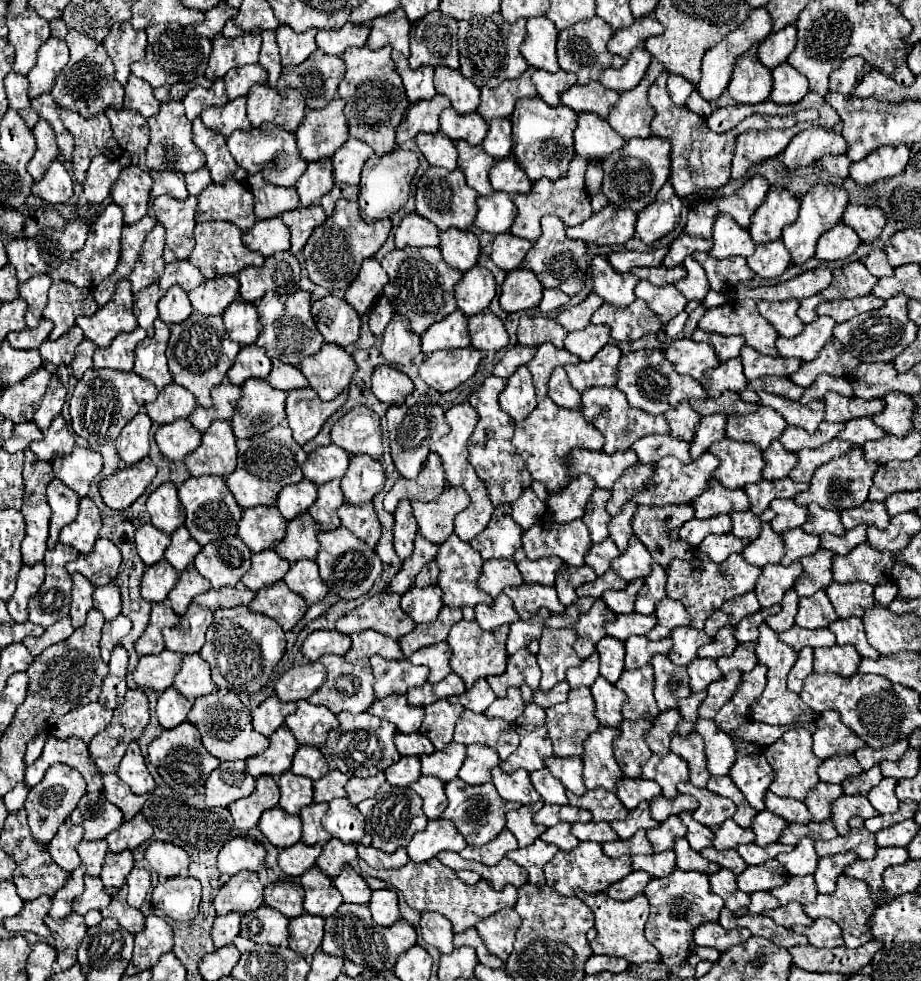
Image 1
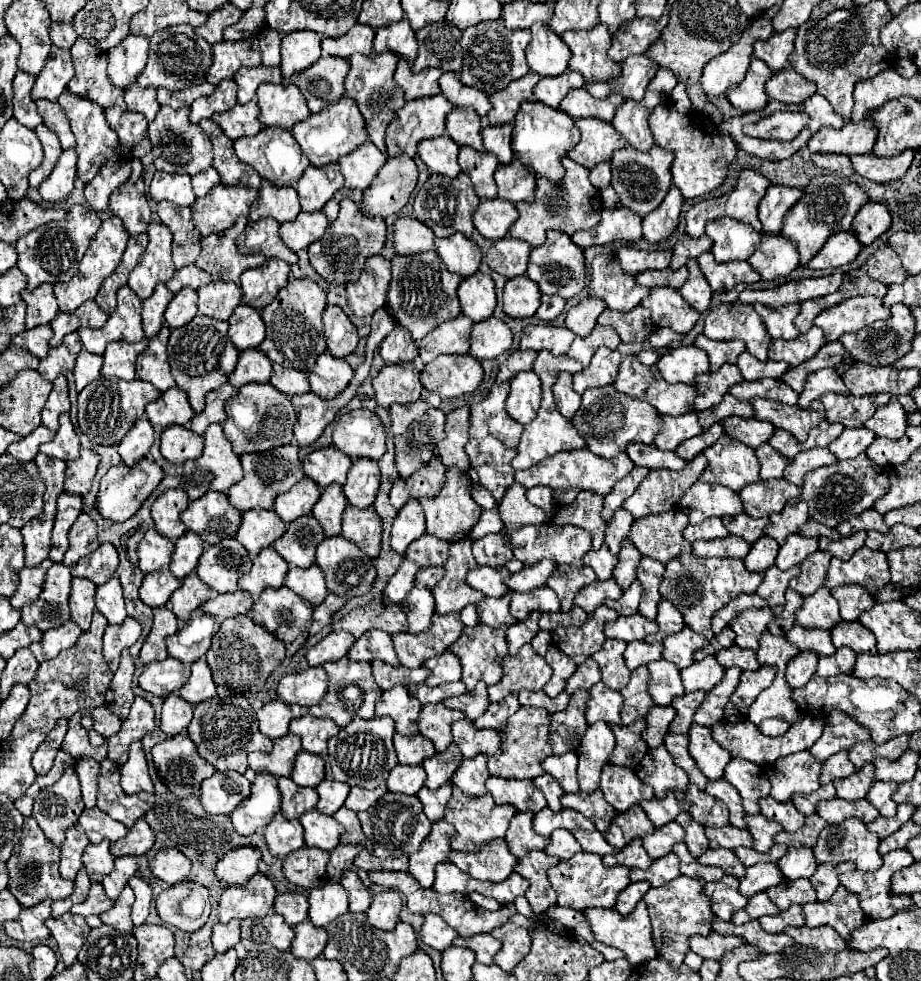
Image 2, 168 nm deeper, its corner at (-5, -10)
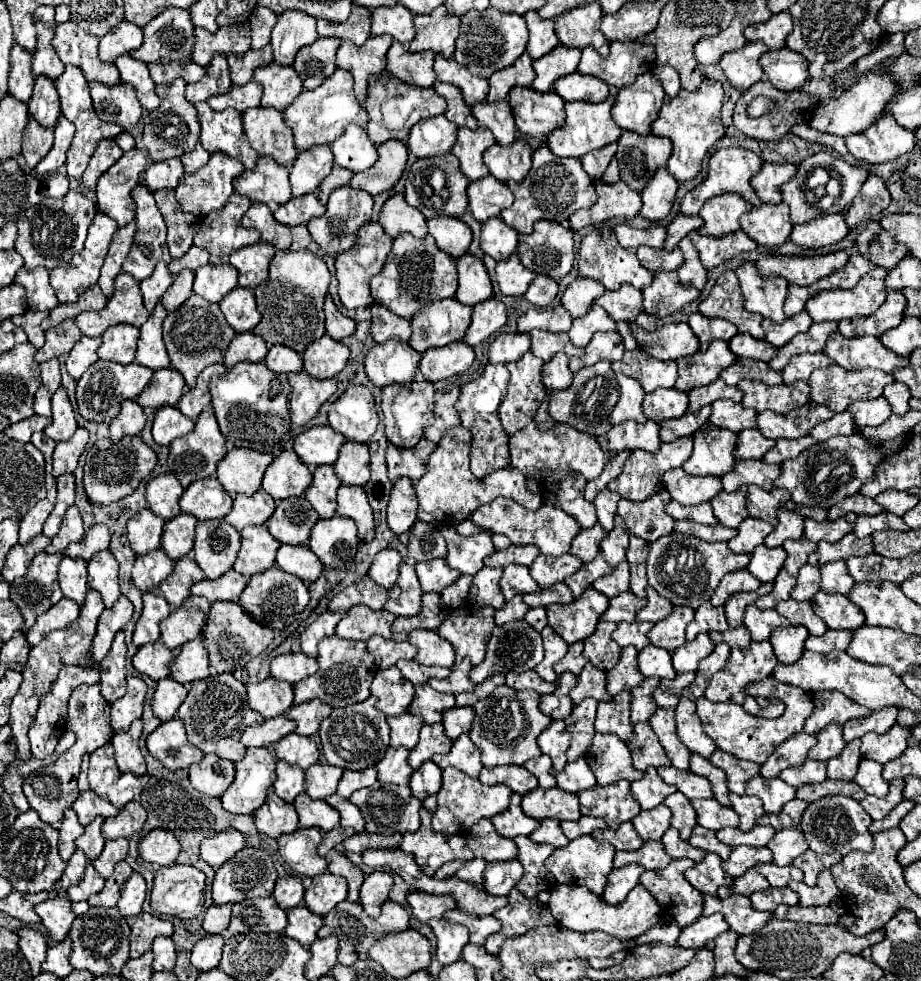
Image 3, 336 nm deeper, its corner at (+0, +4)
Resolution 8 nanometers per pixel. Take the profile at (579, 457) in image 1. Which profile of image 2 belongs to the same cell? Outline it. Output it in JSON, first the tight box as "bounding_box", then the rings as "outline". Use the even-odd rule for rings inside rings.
{"bounding_box":[516,448,634,506],"outline":[[[584,448],[584,450],[572,450],[572,452],[558,452],[550,458],[544,458],[538,466],[534,466],[534,470],[518,470],[516,482],[520,482],[524,488],[532,488],[538,484],[550,486],[554,492],[556,504],[566,506],[568,502],[574,502],[576,494],[582,490],[590,490],[590,492],[606,496],[614,488],[614,484],[618,480],[622,480],[632,468],[634,468],[634,464],[630,462],[628,454],[624,454],[624,452],[612,460],[604,460],[604,458],[598,458],[596,454],[592,454],[588,448]]]}

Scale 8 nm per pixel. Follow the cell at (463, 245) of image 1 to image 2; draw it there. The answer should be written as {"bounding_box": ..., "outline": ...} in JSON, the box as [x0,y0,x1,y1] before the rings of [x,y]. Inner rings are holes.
{"bounding_box":[436,234,482,278],"outline":[[[454,234],[448,238],[436,238],[436,252],[440,254],[446,268],[464,278],[478,272],[482,254],[476,242],[462,234]]]}

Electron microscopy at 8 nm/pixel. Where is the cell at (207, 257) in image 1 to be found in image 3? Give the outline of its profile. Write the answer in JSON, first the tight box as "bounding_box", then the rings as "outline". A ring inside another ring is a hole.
{"bounding_box":[195,192,261,264],"outline":[[[233,192],[223,208],[213,210],[203,218],[201,230],[195,236],[195,246],[205,248],[211,254],[211,264],[225,264],[233,250],[261,240],[257,230],[241,226],[241,218],[249,206],[251,200],[247,196]]]}

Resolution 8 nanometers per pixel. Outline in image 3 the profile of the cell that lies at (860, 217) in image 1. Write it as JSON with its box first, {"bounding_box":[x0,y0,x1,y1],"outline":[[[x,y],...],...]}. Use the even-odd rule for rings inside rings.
{"bounding_box":[843,174,891,228],"outline":[[[869,174],[865,184],[861,186],[859,196],[843,210],[845,224],[849,228],[857,228],[861,222],[869,222],[873,216],[881,214],[889,206],[889,202],[891,196],[885,182],[879,176]]]}

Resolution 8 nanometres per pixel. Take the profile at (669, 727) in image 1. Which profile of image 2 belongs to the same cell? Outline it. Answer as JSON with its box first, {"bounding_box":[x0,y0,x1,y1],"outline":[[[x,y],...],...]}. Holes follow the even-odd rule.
{"bounding_box":[642,706,676,750],"outline":[[[654,706],[654,710],[650,710],[650,714],[646,716],[646,730],[642,732],[642,738],[646,740],[650,750],[656,750],[664,744],[664,736],[674,716],[676,710],[672,706]]]}

